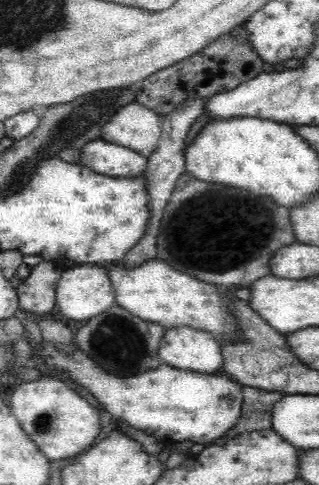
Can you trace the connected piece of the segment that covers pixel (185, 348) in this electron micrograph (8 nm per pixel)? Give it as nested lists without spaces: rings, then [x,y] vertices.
[[[190,326],[166,328],[158,356],[162,358],[162,364],[170,364],[178,370],[214,374],[224,366],[222,346],[212,332]]]

